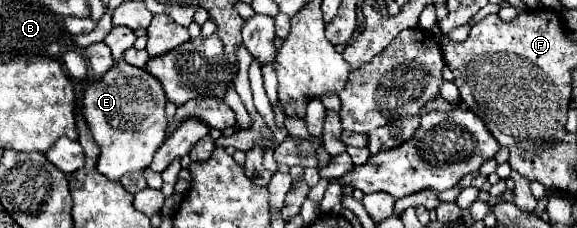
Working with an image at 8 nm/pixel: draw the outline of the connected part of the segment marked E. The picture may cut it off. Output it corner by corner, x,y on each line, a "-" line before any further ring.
120,60
98,82
88,86
82,106
92,138
100,148
98,172
110,180
120,180
126,172
148,168
154,152
166,138
166,96
160,82
142,68

